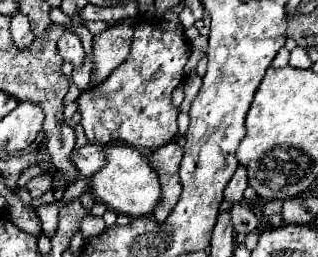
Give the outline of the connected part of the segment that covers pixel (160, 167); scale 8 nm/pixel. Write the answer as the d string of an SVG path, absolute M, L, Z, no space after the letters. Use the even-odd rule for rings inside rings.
M171 141L165 147L157 149L149 159L151 167L159 173L159 181L161 181L161 189L163 189L163 197L153 211L153 215L159 223L169 217L169 213L173 211L173 207L177 205L177 201L181 197L181 181L179 181L181 157L183 157L183 149L175 141Z

